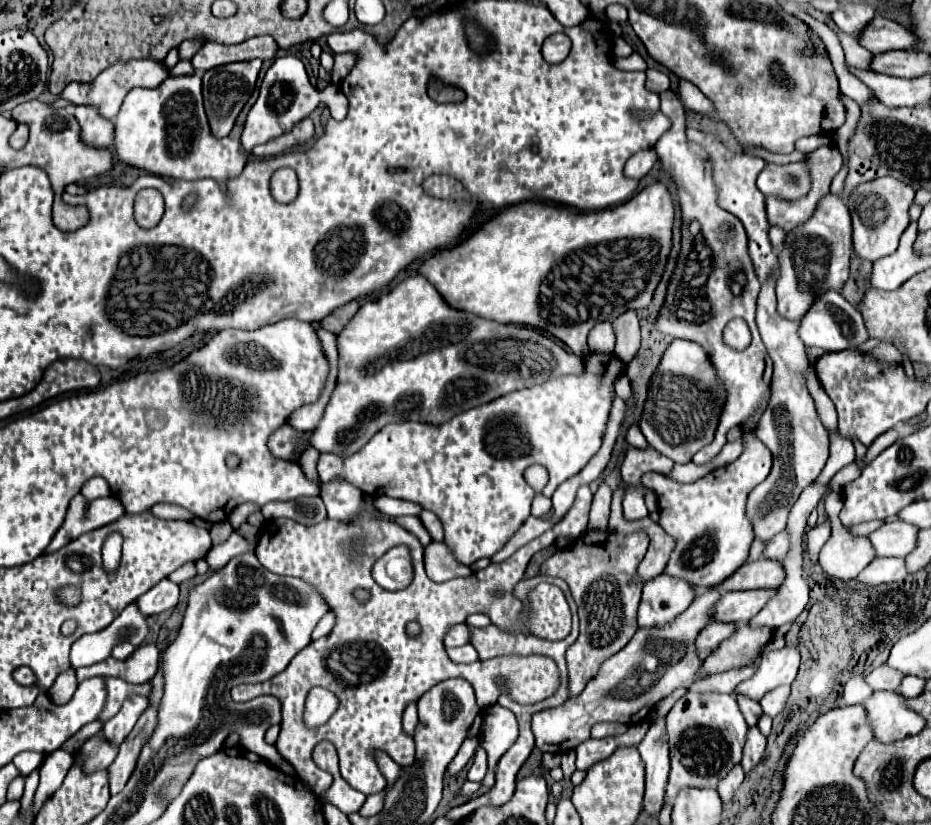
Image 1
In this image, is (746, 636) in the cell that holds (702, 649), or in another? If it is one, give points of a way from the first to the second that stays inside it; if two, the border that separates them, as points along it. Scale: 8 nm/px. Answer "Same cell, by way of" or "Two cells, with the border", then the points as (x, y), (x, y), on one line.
Two cells, with the border (704, 661), (717, 648), (719, 648), (719, 646), (725, 640), (727, 640), (728, 637), (731, 637), (740, 628), (741, 624)

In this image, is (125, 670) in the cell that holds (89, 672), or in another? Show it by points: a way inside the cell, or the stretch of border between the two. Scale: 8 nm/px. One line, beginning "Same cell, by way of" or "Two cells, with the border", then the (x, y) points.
Same cell, by way of (107, 670)

